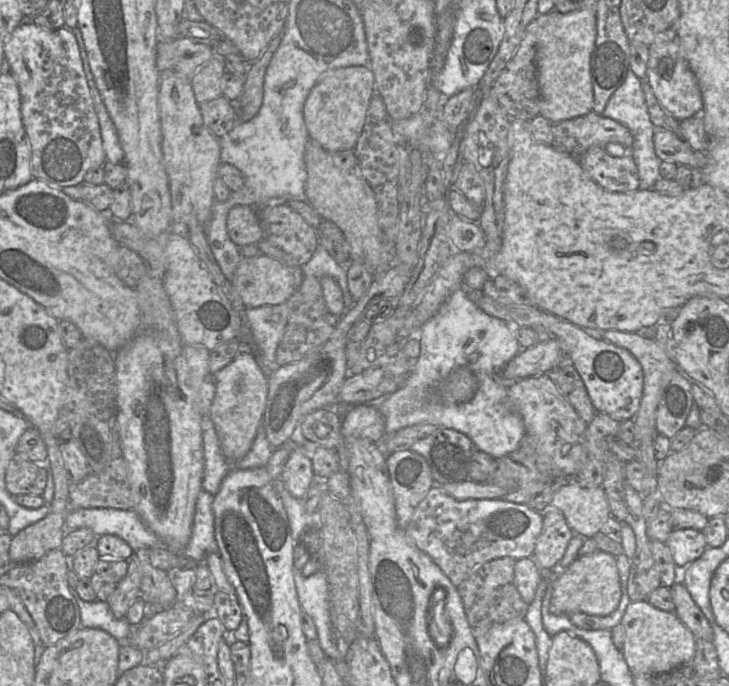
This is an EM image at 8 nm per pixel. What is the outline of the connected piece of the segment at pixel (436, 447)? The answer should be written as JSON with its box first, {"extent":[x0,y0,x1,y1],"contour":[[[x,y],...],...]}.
{"extent":[408,428,477,485],"contour":[[[438,428],[428,437],[416,441],[408,450],[425,458],[434,485],[445,485],[468,479],[471,458],[477,449],[461,432]]]}

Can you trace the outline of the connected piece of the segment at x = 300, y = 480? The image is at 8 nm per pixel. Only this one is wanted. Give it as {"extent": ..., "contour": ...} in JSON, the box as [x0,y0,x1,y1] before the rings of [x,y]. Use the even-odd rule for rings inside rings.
{"extent":[281,443,315,499],"contour":[[[299,443],[290,454],[281,479],[292,496],[303,499],[315,481],[310,450],[312,445]]]}

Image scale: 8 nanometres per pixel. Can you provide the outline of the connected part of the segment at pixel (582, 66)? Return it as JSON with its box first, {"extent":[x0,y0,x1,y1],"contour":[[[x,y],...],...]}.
{"extent":[535,7,596,124],"contour":[[[590,7],[570,13],[553,10],[539,33],[535,58],[541,97],[540,115],[552,124],[588,114],[593,109],[590,58],[595,45],[596,9]]]}

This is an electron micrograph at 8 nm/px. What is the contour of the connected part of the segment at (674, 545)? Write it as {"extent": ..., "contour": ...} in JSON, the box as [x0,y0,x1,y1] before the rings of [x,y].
{"extent":[665,528,708,568],"contour":[[[686,528],[673,529],[665,544],[677,567],[686,568],[698,559],[708,547],[703,531]]]}

